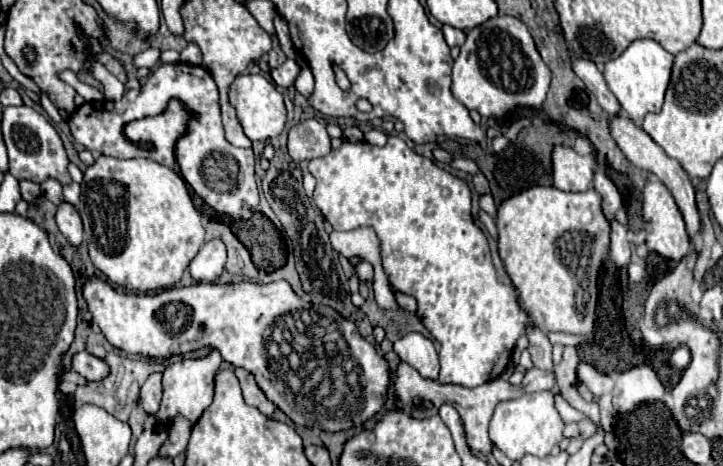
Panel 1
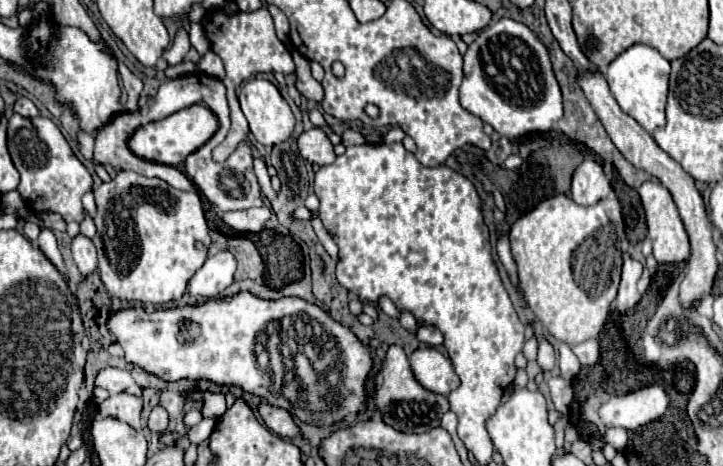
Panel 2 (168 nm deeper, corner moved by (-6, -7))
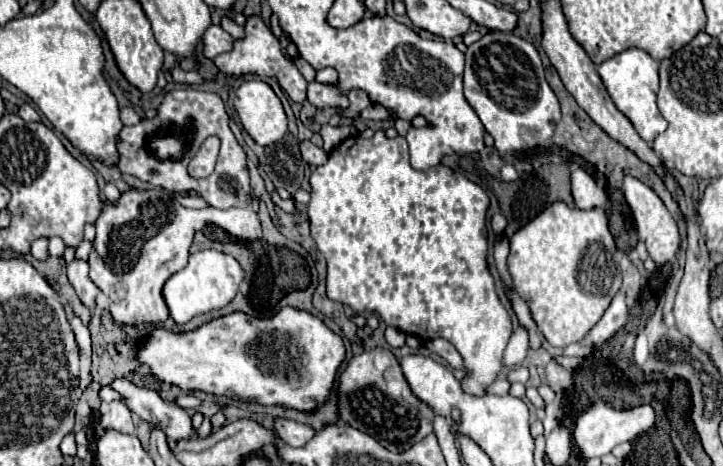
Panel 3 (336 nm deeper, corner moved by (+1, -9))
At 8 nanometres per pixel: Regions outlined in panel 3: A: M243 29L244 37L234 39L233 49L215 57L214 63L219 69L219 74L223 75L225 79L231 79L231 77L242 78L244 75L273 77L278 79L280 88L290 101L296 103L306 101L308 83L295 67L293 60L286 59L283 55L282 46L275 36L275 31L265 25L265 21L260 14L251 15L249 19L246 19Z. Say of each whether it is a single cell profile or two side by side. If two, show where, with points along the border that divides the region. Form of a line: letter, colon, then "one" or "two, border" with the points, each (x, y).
A: one

